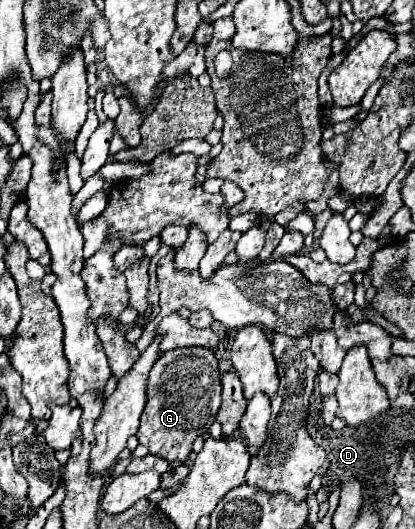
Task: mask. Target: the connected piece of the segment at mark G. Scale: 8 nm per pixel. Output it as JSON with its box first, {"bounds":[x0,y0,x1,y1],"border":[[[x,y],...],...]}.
{"bounds":[138,347,220,463],"border":[[[178,347],[162,353],[148,375],[148,403],[140,419],[138,441],[146,445],[150,453],[170,463],[184,463],[192,451],[194,439],[206,433],[216,421],[220,407],[220,377],[214,351],[208,347]]]}

